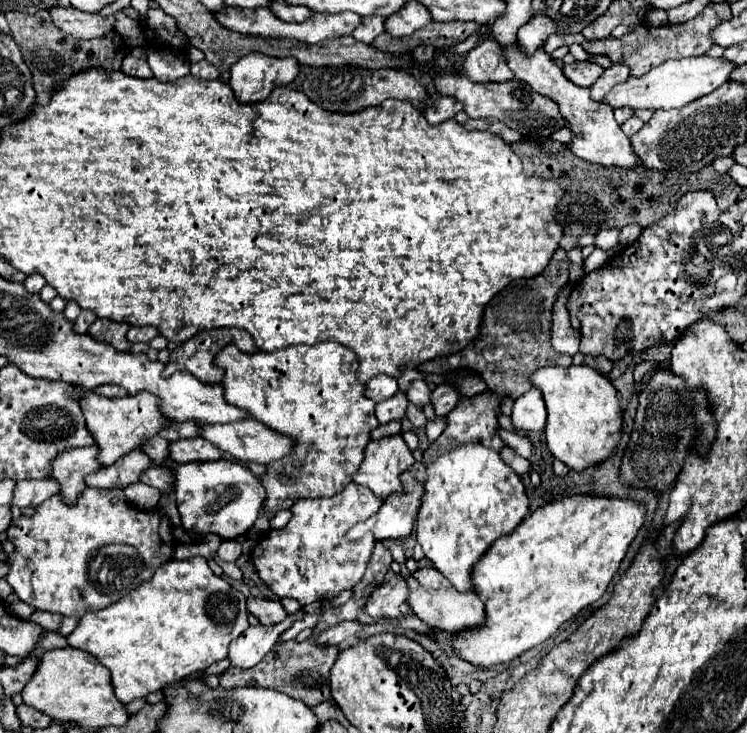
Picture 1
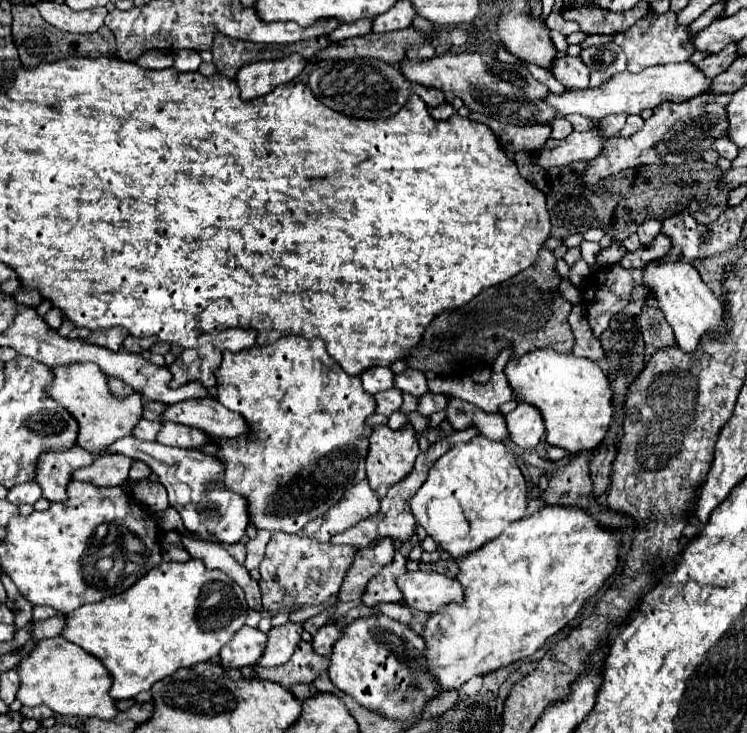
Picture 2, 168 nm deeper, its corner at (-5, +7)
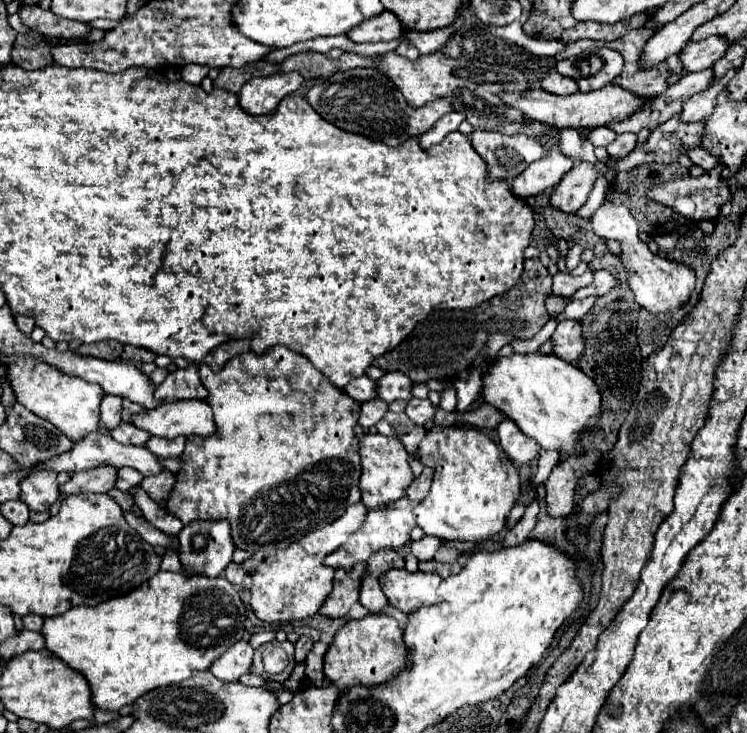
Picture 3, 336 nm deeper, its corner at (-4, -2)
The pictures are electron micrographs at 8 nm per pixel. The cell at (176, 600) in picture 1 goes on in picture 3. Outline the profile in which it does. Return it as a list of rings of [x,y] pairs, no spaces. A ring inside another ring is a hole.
[[[159,572],[149,578],[145,586],[97,606],[73,606],[57,618],[45,618],[41,628],[45,648],[69,664],[69,668],[85,676],[91,688],[93,706],[111,712],[133,704],[139,696],[153,688],[177,684],[191,678],[195,670],[207,670],[213,660],[243,638],[243,632],[245,606],[233,584],[229,584],[225,578],[187,578],[181,572]]]

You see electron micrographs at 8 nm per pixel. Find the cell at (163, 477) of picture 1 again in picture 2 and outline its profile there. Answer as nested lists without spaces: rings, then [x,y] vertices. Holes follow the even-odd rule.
[[[138,461],[132,463],[132,469],[130,469],[130,479],[132,479],[132,481],[148,479],[150,475],[152,475],[152,471],[150,471],[148,465],[142,465],[142,463],[138,463]]]

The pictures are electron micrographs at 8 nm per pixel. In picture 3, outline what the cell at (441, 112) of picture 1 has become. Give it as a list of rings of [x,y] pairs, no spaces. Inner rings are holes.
[[[451,112],[451,114],[445,114],[429,132],[425,132],[421,138],[419,138],[419,144],[423,150],[429,150],[433,144],[441,142],[449,132],[457,130],[459,124],[465,120],[465,114],[461,112]]]

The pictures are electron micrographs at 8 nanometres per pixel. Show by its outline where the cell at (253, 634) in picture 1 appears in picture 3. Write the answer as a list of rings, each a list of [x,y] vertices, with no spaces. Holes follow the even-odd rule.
[[[241,640],[237,644],[233,644],[221,658],[217,658],[217,662],[213,662],[213,666],[209,666],[209,672],[215,678],[219,678],[221,682],[235,682],[243,674],[249,672],[253,652],[255,650],[247,642]]]

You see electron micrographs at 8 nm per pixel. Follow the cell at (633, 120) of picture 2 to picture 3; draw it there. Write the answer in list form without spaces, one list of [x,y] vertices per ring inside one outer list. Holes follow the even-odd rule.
[[[619,134],[609,146],[605,146],[605,150],[613,160],[619,160],[625,158],[635,148],[635,142],[637,142],[635,134]]]

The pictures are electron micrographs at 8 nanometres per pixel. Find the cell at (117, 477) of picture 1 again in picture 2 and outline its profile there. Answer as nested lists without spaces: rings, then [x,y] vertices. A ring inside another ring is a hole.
[[[104,453],[96,455],[90,467],[74,471],[74,479],[84,483],[94,483],[100,487],[122,485],[128,479],[130,467],[132,467],[130,457],[122,457],[120,453]]]

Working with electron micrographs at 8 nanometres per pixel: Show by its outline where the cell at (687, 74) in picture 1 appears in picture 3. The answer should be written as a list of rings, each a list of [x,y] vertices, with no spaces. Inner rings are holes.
[[[533,86],[523,92],[501,92],[501,100],[523,112],[525,118],[539,120],[543,124],[553,124],[559,128],[597,128],[597,126],[607,126],[611,122],[621,122],[623,118],[629,118],[637,108],[647,104],[649,100],[645,98],[635,98],[631,92],[621,90],[619,86],[605,86],[595,92],[577,92],[573,96],[553,96],[539,86]]]

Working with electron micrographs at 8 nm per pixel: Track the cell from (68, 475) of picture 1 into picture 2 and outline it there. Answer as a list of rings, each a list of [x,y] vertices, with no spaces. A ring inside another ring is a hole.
[[[78,445],[62,453],[42,453],[42,457],[38,457],[36,471],[36,481],[42,487],[42,495],[48,501],[64,501],[72,473],[76,469],[88,467],[92,461],[94,455]]]

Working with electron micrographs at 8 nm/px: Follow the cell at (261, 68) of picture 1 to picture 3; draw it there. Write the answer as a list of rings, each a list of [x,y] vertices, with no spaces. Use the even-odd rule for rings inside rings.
[[[297,72],[253,78],[243,86],[239,94],[239,106],[253,116],[269,114],[287,94],[295,92],[301,84],[303,76]]]

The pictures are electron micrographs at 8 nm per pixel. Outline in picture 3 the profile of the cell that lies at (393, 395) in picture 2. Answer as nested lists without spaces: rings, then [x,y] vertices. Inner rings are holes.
[[[375,398],[375,400],[369,400],[369,402],[363,402],[361,404],[361,418],[359,418],[359,424],[363,428],[369,428],[369,426],[375,426],[385,414],[387,414],[389,406],[387,402]]]

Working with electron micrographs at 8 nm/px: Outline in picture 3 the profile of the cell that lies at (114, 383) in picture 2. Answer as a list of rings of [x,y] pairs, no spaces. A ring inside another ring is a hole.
[[[105,396],[101,402],[101,430],[111,432],[121,422],[121,398],[119,396]]]

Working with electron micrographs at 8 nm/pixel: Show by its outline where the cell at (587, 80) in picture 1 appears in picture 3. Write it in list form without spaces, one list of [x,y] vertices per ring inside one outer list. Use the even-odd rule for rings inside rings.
[[[549,72],[549,74],[541,76],[539,86],[541,86],[545,92],[561,94],[561,96],[575,94],[575,92],[579,90],[579,88],[577,88],[577,82],[573,82],[573,80],[567,78],[567,76],[561,76],[559,72]]]

